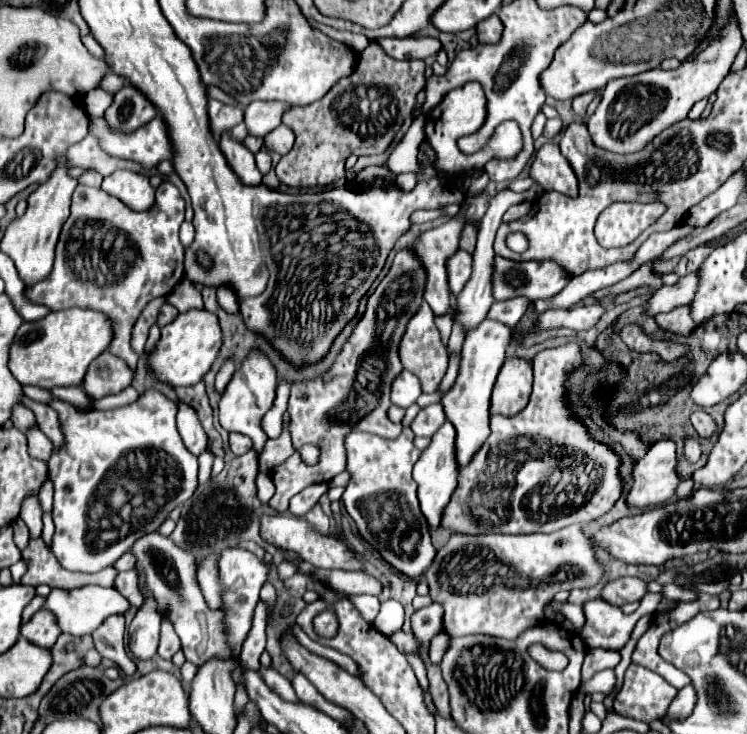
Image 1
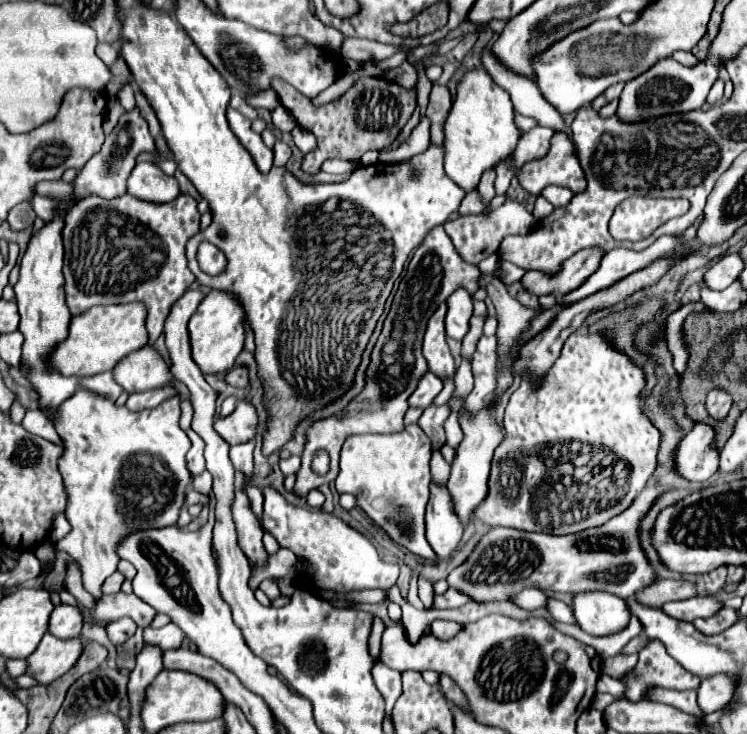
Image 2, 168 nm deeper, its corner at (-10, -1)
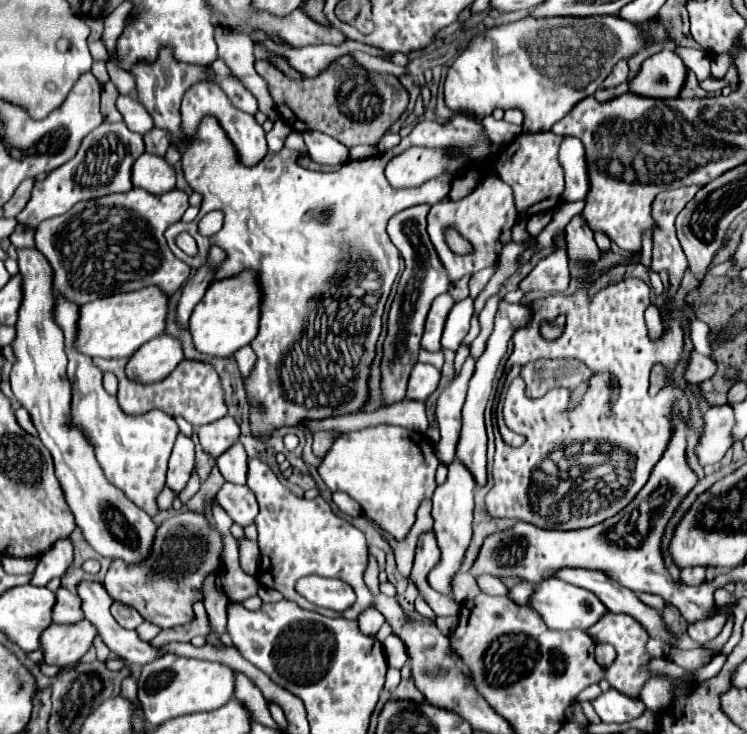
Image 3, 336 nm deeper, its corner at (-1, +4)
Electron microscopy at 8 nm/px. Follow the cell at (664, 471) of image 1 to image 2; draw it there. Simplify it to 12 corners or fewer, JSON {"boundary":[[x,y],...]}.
{"boundary":[[696,423],[674,451],[674,469],[692,483],[718,471],[714,429]]}

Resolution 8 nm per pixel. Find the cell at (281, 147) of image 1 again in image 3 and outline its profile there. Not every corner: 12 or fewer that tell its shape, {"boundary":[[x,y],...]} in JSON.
{"boundary":[[303,132],[307,154],[319,164],[347,162],[347,148],[321,132]]}

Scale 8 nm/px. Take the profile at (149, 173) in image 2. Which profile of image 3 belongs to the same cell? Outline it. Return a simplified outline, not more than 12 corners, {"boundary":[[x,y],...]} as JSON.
{"boundary":[[141,154],[133,186],[151,194],[175,188],[175,170],[157,154]]}

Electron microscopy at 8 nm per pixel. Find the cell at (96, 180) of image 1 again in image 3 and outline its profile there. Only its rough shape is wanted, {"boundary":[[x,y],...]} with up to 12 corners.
{"boundary":[[103,122],[15,216],[133,188],[143,136]]}

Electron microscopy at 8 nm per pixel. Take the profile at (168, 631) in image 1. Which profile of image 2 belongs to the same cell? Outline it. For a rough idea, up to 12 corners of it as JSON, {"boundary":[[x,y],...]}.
{"boundary":[[174,623],[144,629],[144,641],[162,649],[182,647],[186,635]]}

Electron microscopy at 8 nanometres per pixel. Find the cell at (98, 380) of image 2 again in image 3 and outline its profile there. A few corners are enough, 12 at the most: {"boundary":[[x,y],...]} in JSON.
{"boundary":[[93,358],[119,378],[125,414],[153,408],[193,426],[227,414],[211,364],[183,360],[167,380],[127,378],[127,358]]}

